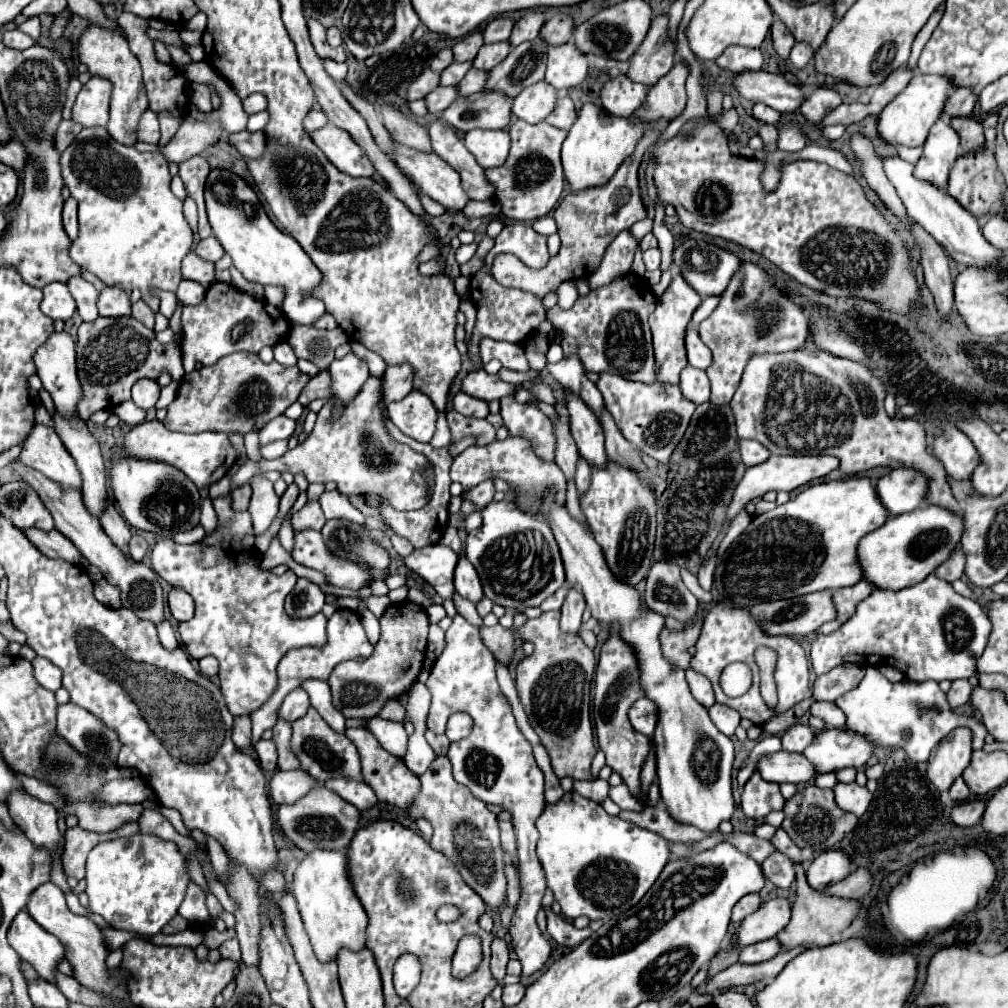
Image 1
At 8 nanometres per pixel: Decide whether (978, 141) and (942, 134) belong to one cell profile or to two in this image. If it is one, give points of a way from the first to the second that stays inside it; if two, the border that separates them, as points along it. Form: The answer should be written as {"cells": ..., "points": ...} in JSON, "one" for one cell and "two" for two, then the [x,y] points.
{"cells":"two","points":[[949,123],[949,126],[952,127],[952,129],[954,129],[954,131],[959,135],[960,145],[963,154]]}

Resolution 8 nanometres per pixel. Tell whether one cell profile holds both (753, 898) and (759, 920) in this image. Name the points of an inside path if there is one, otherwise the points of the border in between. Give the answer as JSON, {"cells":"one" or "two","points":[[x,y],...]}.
{"cells":"two","points":[[734,927],[741,924],[742,919],[745,919],[750,913],[757,911],[763,905],[764,899]]}

